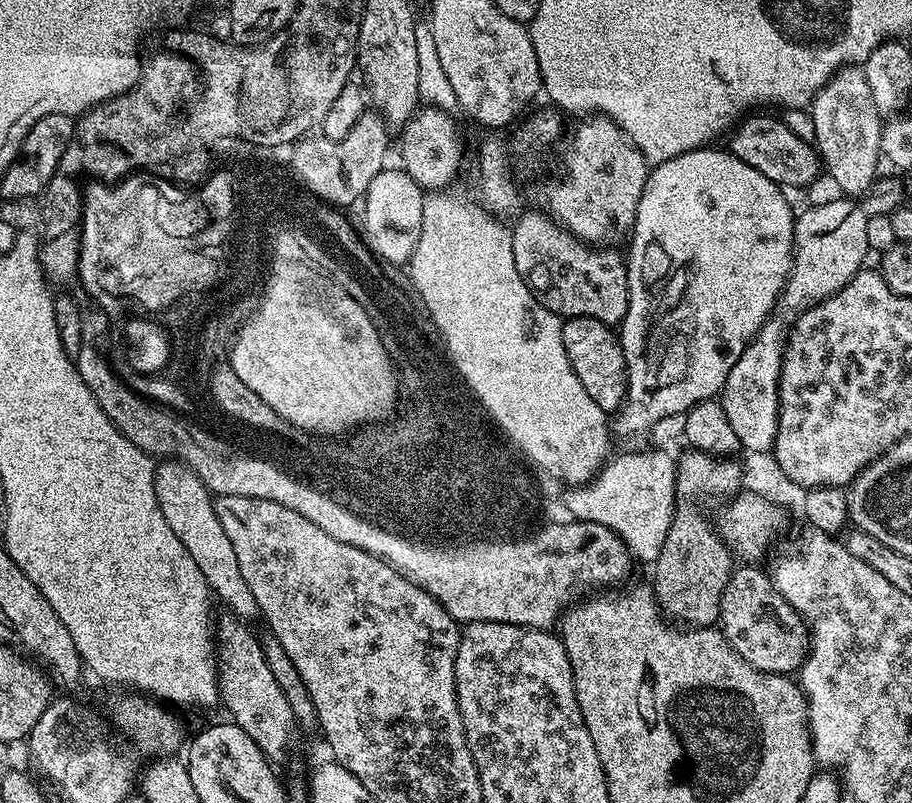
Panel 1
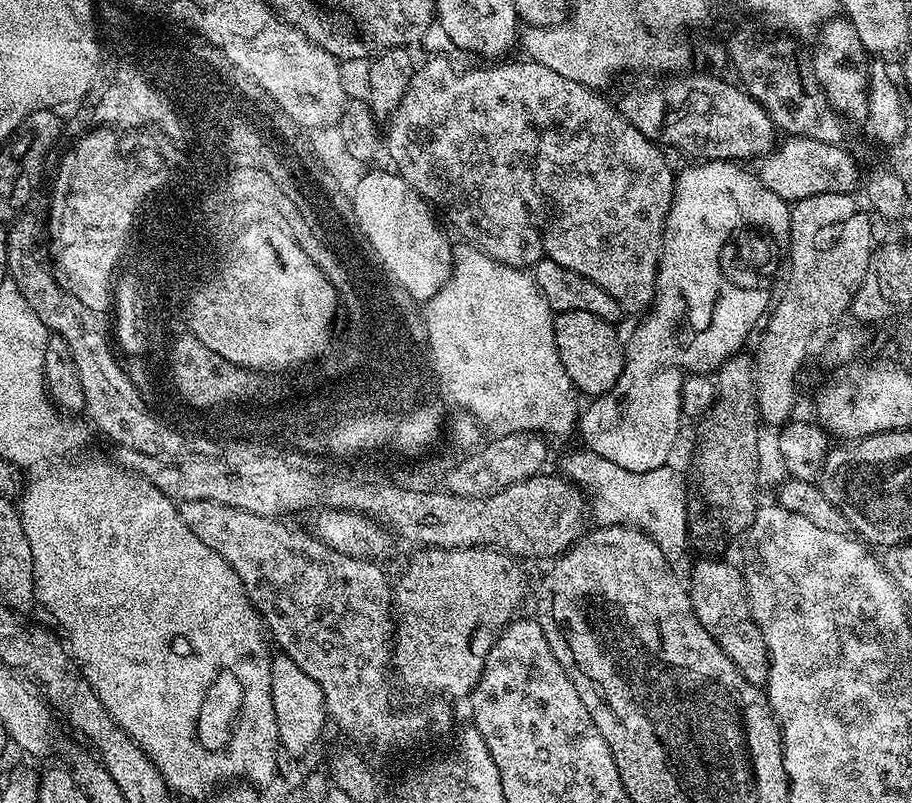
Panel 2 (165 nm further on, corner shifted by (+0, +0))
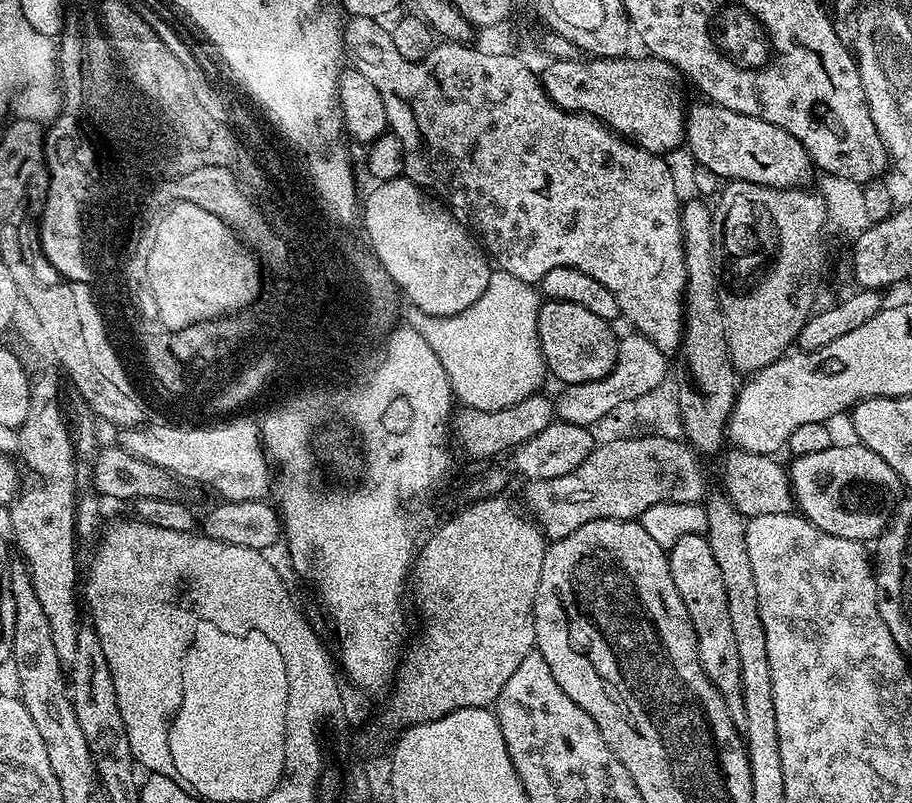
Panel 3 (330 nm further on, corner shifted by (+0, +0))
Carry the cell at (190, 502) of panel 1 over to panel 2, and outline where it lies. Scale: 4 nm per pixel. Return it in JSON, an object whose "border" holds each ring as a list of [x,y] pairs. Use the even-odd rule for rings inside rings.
{"border":[[[277,653],[272,663],[272,698],[279,727],[279,743],[292,756],[304,755],[320,738],[328,724],[325,696],[321,687],[284,653]]]}

